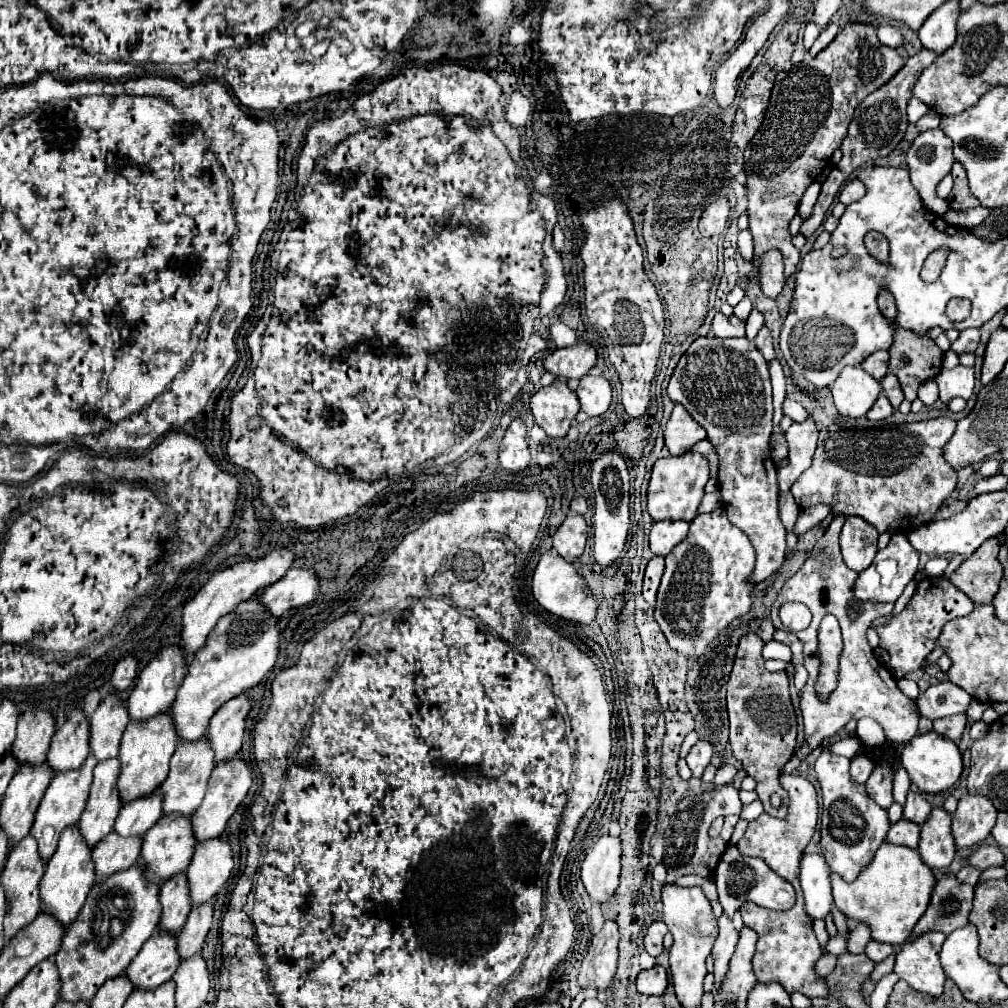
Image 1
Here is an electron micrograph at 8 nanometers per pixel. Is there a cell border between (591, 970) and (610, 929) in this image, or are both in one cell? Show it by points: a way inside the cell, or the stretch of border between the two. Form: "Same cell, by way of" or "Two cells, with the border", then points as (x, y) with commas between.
Same cell, by way of (589, 961)

